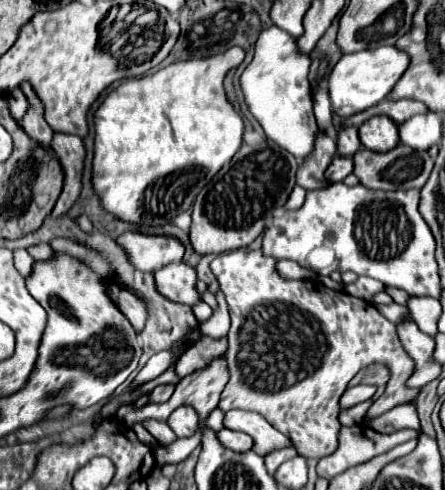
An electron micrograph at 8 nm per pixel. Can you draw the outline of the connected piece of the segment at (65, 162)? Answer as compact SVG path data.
M55 133L51 141L51 149L61 161L63 173L65 173L65 185L57 199L57 205L53 207L53 217L59 217L69 211L69 207L77 201L81 191L81 171L83 171L83 159L85 159L85 147L83 141L77 135L61 135Z

